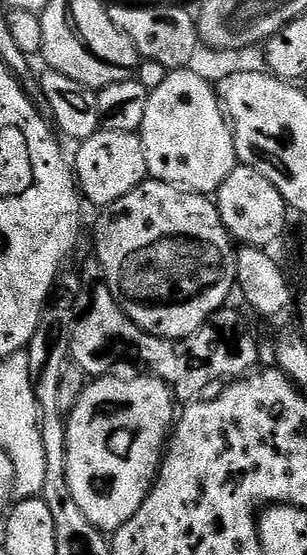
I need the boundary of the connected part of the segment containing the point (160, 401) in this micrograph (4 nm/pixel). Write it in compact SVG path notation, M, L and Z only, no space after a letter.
M141 375L130 380L117 376L93 379L85 385L82 396L66 418L66 480L86 520L105 532L122 528L122 524L126 524L126 520L130 520L146 500L156 481L176 418L176 400L171 387L160 378Z

